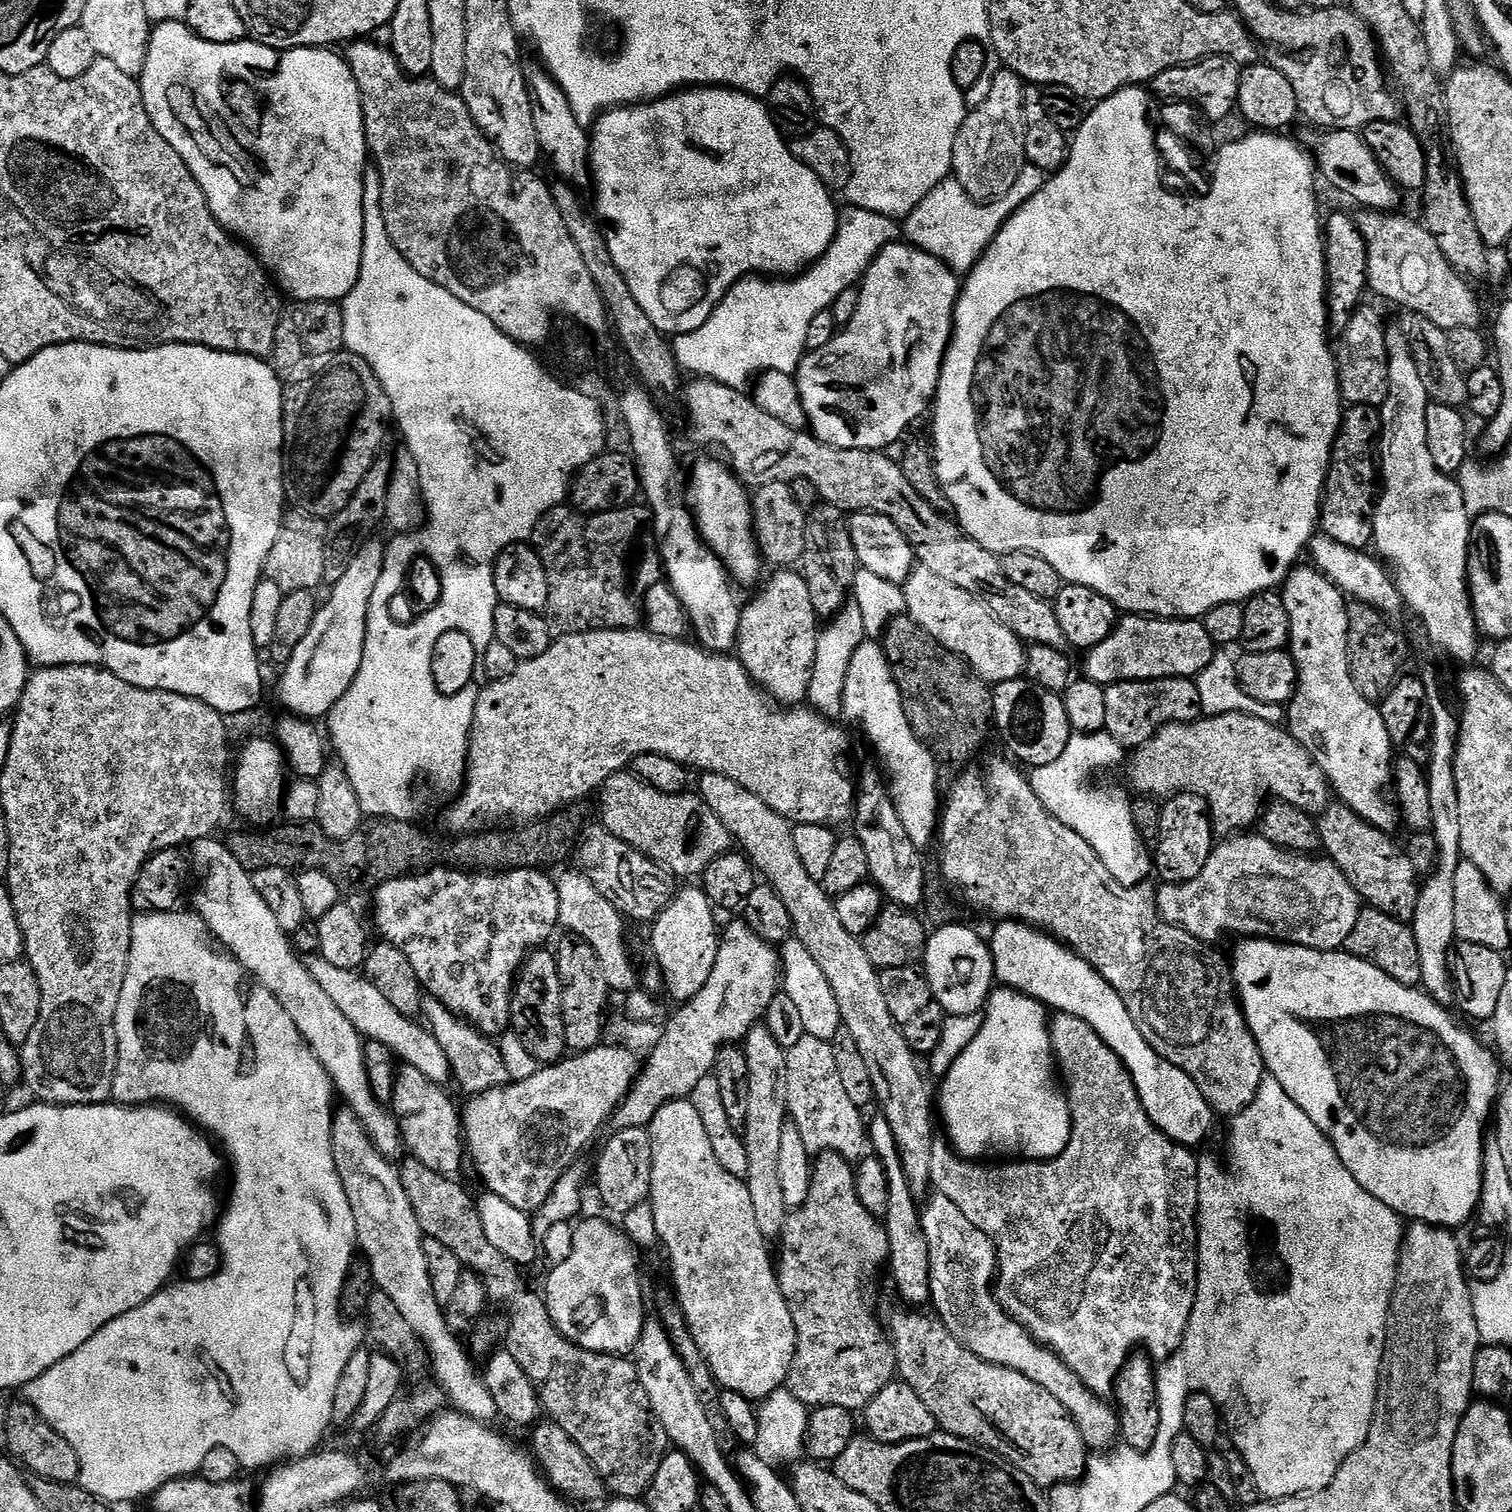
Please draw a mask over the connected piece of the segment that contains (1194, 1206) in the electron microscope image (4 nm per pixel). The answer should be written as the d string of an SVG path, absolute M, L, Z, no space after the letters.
M1056 1012L1053 1017L1050 1020L1052 1055L1062 1073L1068 1105L1072 1111L1072 1133L1066 1150L1062 1150L1062 1154L1052 1160L1000 1162L997 1163L1000 1164L997 1168L987 1168L987 1163L965 1160L963 1156L956 1155L947 1139L936 1138L933 1142L932 1179L935 1191L950 1198L950 1202L954 1202L954 1206L958 1206L958 1210L962 1210L962 1214L966 1214L966 1218L970 1218L970 1222L974 1222L974 1226L978 1226L978 1230L982 1230L982 1234L986 1234L996 1248L998 1263L994 1295L1001 1308L1040 1344L1051 1349L1090 1391L1098 1397L1106 1398L1113 1393L1117 1374L1129 1356L1133 1355L1136 1346L1144 1346L1143 1351L1156 1362L1167 1360L1180 1348L1196 1301L1196 1213L1200 1211L1200 1160L1192 1153L1195 1151L1191 1147L1174 1143L1165 1132L1160 1132L1152 1125L1152 1120L1138 1098L1132 1075L1126 1070L1118 1054L1114 1054L1114 1050L1110 1050L1110 1046L1106 1046L1106 1042L1098 1038L1094 1029L1086 1026L1082 1018L1074 1018L1065 1012Z

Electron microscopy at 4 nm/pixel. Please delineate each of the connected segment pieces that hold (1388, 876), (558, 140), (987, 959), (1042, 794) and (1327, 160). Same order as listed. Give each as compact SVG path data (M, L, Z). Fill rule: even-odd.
M1339 802L1329 803L1328 809L1319 813L1318 827L1327 859L1335 862L1338 870L1346 874L1361 901L1369 909L1382 911L1400 922L1411 923L1415 910L1418 910L1418 894L1422 884L1401 845L1396 845L1389 833L1366 822L1354 814L1354 810Z
M536 62L525 63L524 77L530 94L530 106L534 110L534 130L538 130L541 153L547 159L548 156L552 159L552 168L561 181L573 186L589 183L592 154L589 129L578 122L566 94L556 85L556 80L548 75L547 68Z
M956 922L945 923L944 928L929 935L922 957L922 968L930 986L943 1006L945 1013L952 1016L972 1016L987 1005L993 991L992 950L972 928Z
M1073 732L1070 742L1066 742L1066 750L1062 750L1059 758L1054 758L1041 768L1032 768L1030 779L1034 794L1046 806L1062 826L1070 826L1074 834L1082 834L1086 842L1102 858L1106 870L1114 874L1114 878L1122 886L1133 888L1135 884L1143 884L1154 872L1154 860L1148 856L1146 845L1140 840L1131 816L1132 800L1129 793L1099 792L1096 788L1084 788L1091 776L1104 772L1107 768L1116 768L1125 763L1126 749L1122 747L1110 733L1103 732Z
M1328 130L1316 140L1314 159L1321 177L1324 176L1340 192L1353 196L1365 209L1396 210L1400 206L1401 189L1388 179L1384 168L1374 158L1370 146L1366 146L1363 135L1356 130Z

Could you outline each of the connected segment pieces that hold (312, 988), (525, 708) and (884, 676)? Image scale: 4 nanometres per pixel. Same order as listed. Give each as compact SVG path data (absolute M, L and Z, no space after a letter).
M208 837L193 841L190 849L190 870L193 877L198 878L198 887L195 885L191 893L193 911L204 919L211 935L225 944L223 947L235 957L245 973L259 987L270 990L270 994L278 998L282 1010L290 1014L290 1022L298 1026L298 1034L302 1034L318 1062L322 1062L332 1080L335 1095L339 1099L341 1096L358 1122L362 1122L376 1149L383 1156L396 1158L406 1148L403 1134L391 1107L380 1105L381 1097L372 1091L370 1078L366 1078L364 1037L354 1022L334 1006L333 1000L322 991L322 986L314 982L314 974L310 974L307 963L292 947L290 933L282 930L278 917L255 889L251 873L234 856L231 847Z
M637 626L634 628L619 628L618 630L598 630L597 632L583 632L582 634L570 634L569 636L561 636L553 639L550 650L546 650L546 654L542 654L533 660L525 660L516 669L514 674L510 674L510 678L502 678L501 680L494 680L483 685L484 689L479 689L476 697L476 709L474 710L474 718L472 719L472 736L468 739L468 770L464 777L464 787L460 789L458 795L451 801L452 804L448 808L448 813L444 816L444 824L450 831L455 834L471 834L474 832L486 832L497 827L499 820L520 820L516 822L540 822L545 818L560 811L565 806L575 805L577 802L584 802L588 795L595 793L603 784L605 784L610 776L616 772L625 771L631 765L632 759L642 754L662 754L666 758L674 758L674 762L687 766L689 769L695 770L700 768L701 773L706 772L720 772L726 778L730 778L734 782L738 782L738 786L742 786L746 790L750 790L750 794L754 794L758 798L762 798L762 802L766 802L766 806L770 806L770 810L774 810L782 819L791 822L793 825L798 824L827 824L829 826L837 826L844 819L851 817L854 812L854 776L852 780L852 760L848 757L848 751L851 750L852 744L848 741L848 736L839 728L836 722L821 716L818 712L812 710L808 706L792 706L787 710L781 710L779 707L773 706L770 703L769 697L765 696L756 684L748 676L748 671L741 666L739 659L732 654L717 654L715 652L708 652L705 648L697 646L692 642L685 642L684 640L667 640L661 636L656 636L654 633L645 630L643 627Z
M865 640L854 652L843 690L842 714L852 722L860 722L871 744L876 747L892 780L890 793L900 822L914 847L919 850L936 832L940 797L936 794L938 762L932 750L914 734L906 718L901 692L894 682L883 645L876 640Z

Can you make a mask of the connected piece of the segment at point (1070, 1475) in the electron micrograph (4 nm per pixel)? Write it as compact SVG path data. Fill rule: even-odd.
M920 1310L904 1311L908 1312L896 1312L886 1320L886 1331L896 1355L896 1370L899 1379L908 1384L910 1390L922 1398L922 1403L930 1410L930 1414L934 1414L939 1431L997 1452L1003 1460L1039 1484L1041 1489L1050 1489L1058 1483L1083 1480L1090 1449L1084 1444L1078 1426L1062 1402L1058 1402L1050 1390L1038 1386L1038 1382L1030 1382L1030 1378L1026 1378L1026 1374L1018 1374L1018 1370L991 1364L966 1351L958 1338L954 1338L954 1334L950 1334L950 1330L946 1330L938 1318L923 1316L920 1313L923 1311Z

